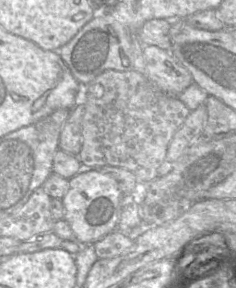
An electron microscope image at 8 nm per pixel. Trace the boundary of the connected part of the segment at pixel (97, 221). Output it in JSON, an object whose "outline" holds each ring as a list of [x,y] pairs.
{"outline":[[[83,168],[69,179],[69,184],[70,188],[62,198],[65,209],[64,220],[71,227],[77,241],[93,245],[117,229],[123,193],[113,176],[100,169]]]}

